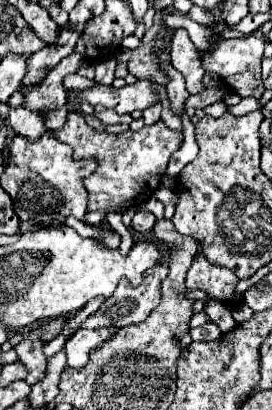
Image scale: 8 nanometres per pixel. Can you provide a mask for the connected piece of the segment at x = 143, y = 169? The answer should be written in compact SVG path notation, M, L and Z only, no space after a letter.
M69 111L63 129L55 131L57 139L73 147L73 159L95 159L97 169L93 175L83 179L89 193L87 211L127 211L137 209L141 203L149 201L161 185L161 177L167 169L169 157L183 141L181 131L169 129L163 121L145 125L141 131L123 131L121 135L109 135L105 131L95 131L89 127L81 113Z

